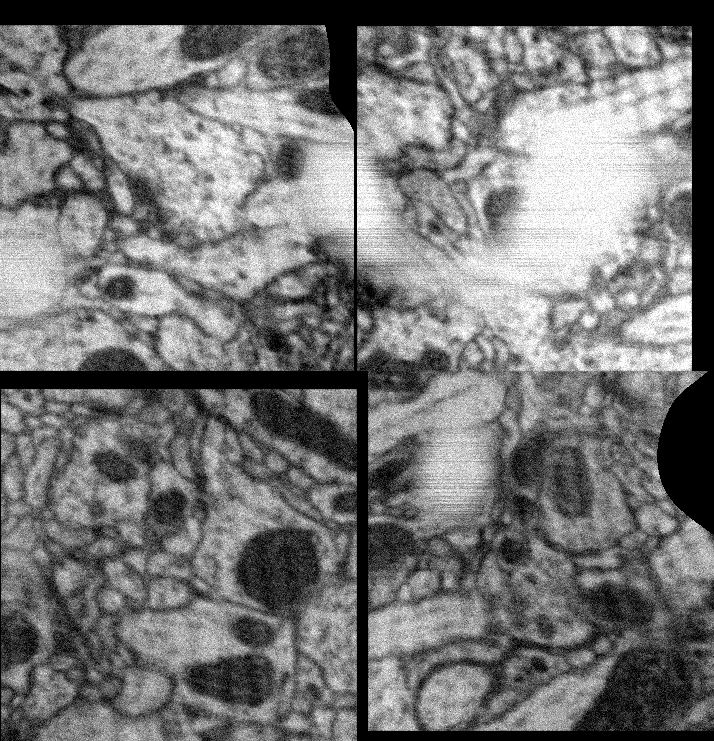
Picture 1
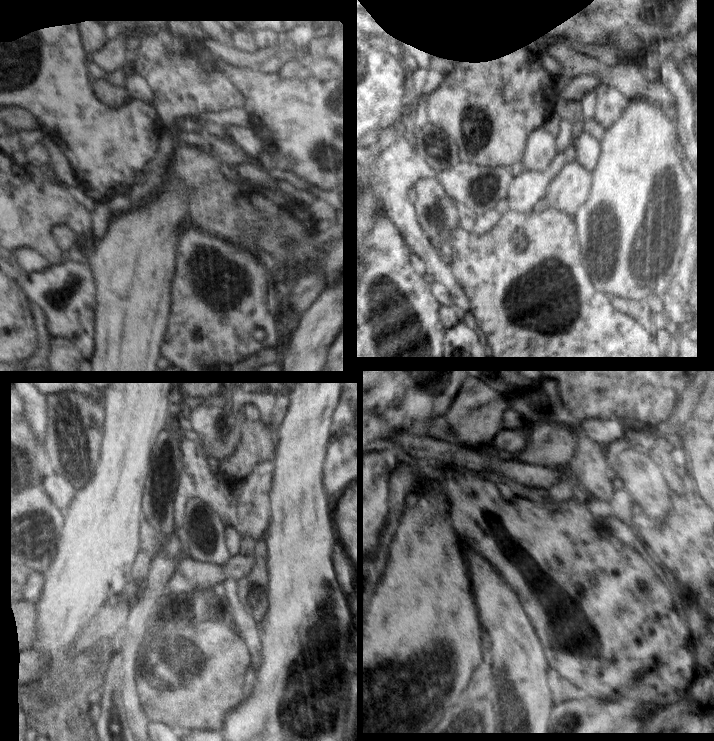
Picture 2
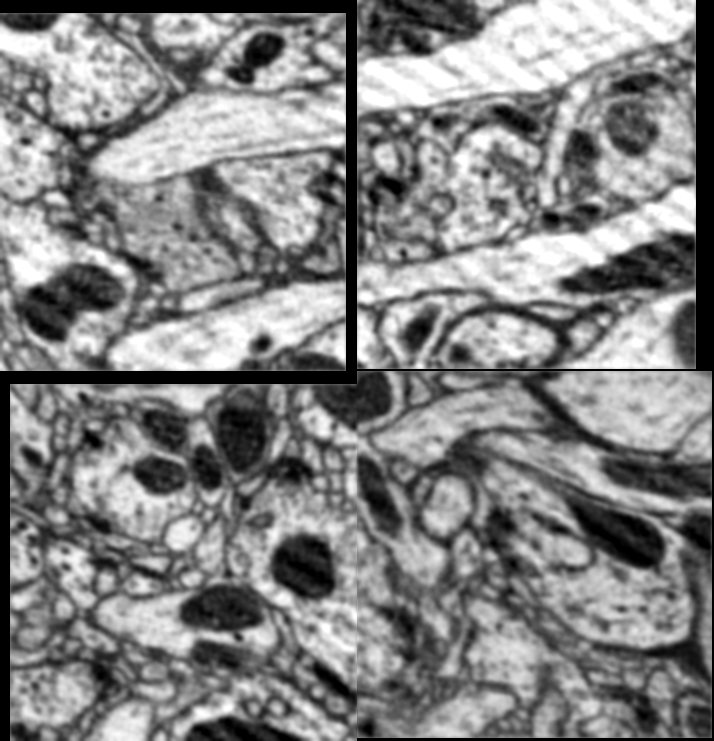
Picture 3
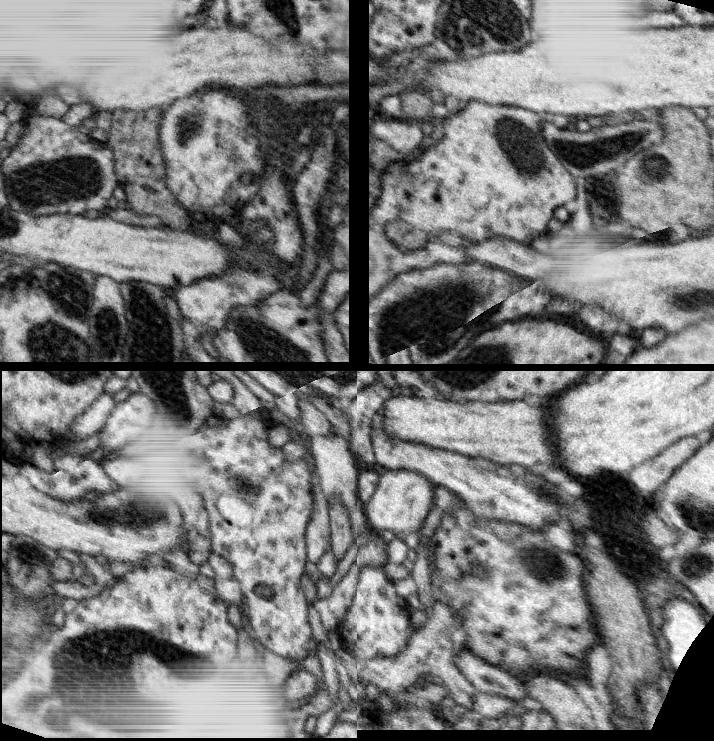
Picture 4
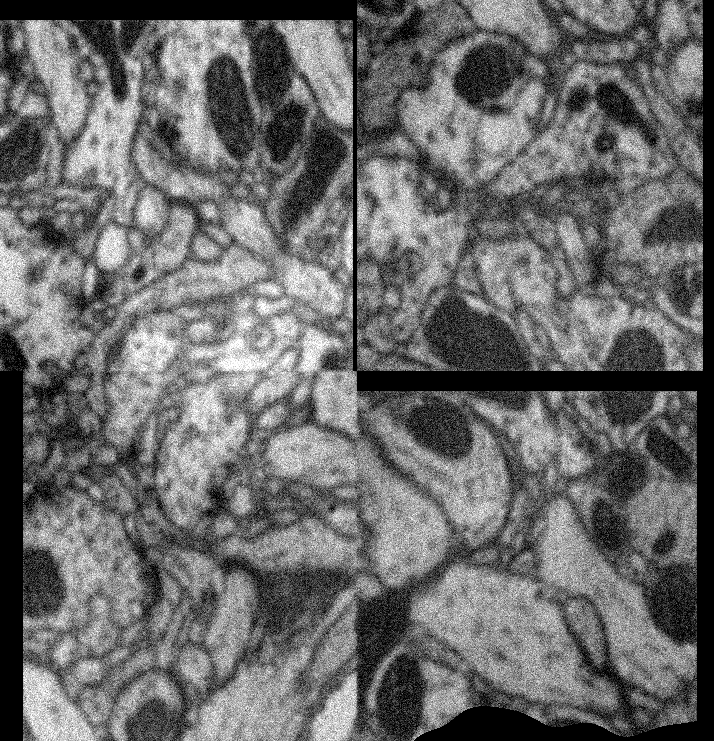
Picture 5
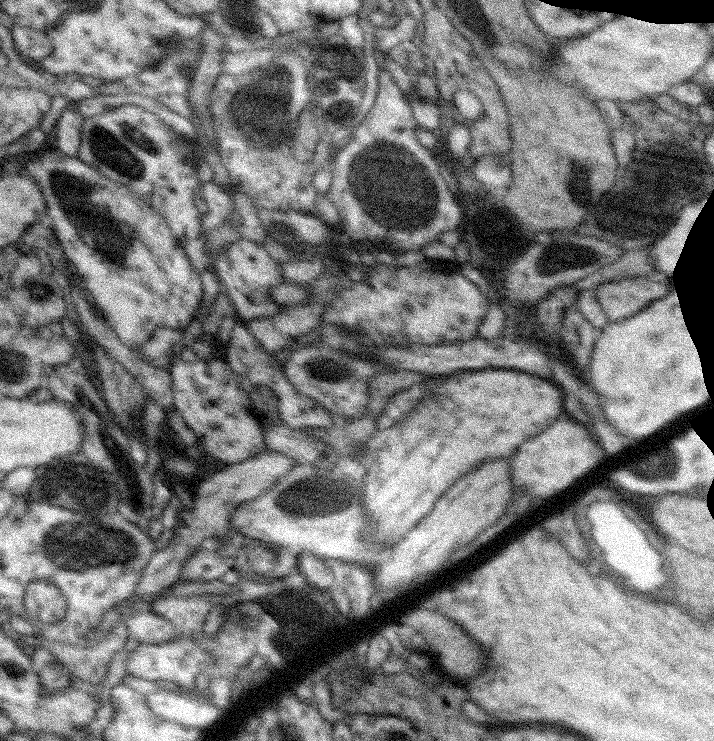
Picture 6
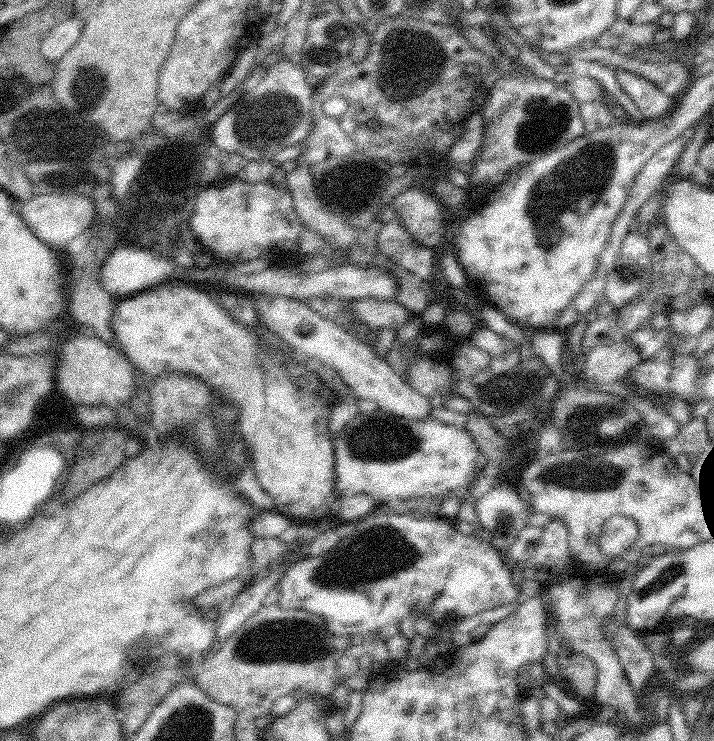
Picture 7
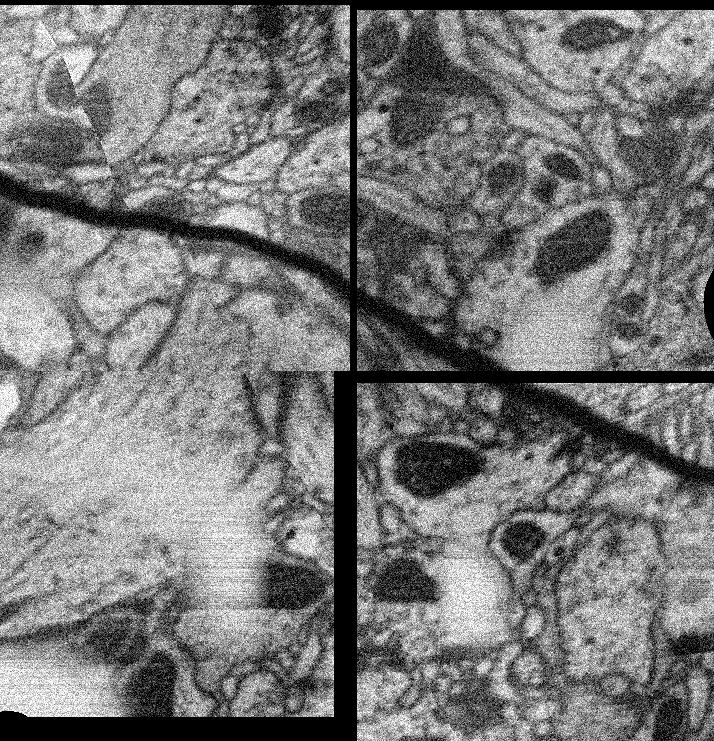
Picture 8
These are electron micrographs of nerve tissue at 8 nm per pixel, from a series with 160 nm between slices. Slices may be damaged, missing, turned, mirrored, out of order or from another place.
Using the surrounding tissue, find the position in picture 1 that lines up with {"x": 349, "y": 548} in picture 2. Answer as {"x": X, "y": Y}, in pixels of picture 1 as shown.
{"x": 488, "y": 663}

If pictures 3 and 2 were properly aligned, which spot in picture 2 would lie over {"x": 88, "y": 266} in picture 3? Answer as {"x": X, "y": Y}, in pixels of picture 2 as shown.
{"x": 300, "y": 149}

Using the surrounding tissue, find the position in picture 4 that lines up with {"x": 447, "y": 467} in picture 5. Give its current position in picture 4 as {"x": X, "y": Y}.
{"x": 507, "y": 380}

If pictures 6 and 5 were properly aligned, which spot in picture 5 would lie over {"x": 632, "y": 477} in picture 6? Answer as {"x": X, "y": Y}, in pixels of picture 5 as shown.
{"x": 384, "y": 692}

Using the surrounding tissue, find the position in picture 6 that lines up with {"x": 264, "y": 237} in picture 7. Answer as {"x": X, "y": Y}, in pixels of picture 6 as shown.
{"x": 404, "y": 314}

